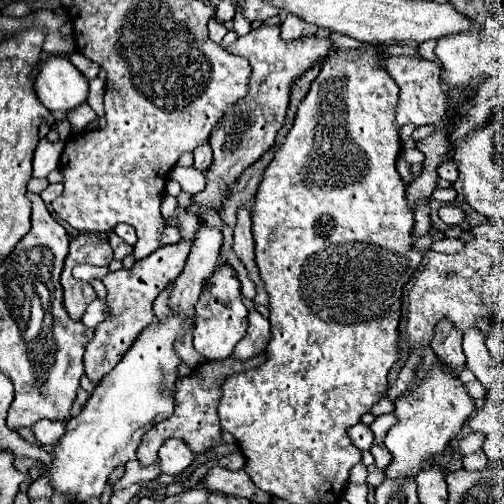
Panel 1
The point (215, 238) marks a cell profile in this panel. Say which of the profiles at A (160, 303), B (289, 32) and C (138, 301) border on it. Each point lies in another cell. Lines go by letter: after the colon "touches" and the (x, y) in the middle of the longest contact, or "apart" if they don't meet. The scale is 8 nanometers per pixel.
A: touches (169, 296)
B: apart
C: touches (185, 262)

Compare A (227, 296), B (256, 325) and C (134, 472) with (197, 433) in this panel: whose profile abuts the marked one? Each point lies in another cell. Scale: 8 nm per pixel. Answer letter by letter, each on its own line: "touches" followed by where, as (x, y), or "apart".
A: touches (219, 360)
B: touches (248, 357)
C: touches (145, 464)

